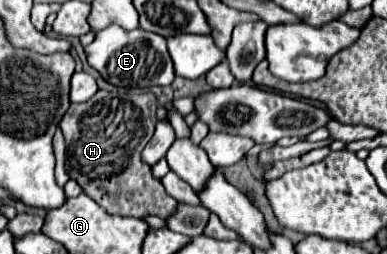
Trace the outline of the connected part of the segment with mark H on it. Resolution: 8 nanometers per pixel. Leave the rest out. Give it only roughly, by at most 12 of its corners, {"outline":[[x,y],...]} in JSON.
{"outline":[[99,90],[59,128],[67,174],[107,214],[177,212],[141,150],[151,92]]}

